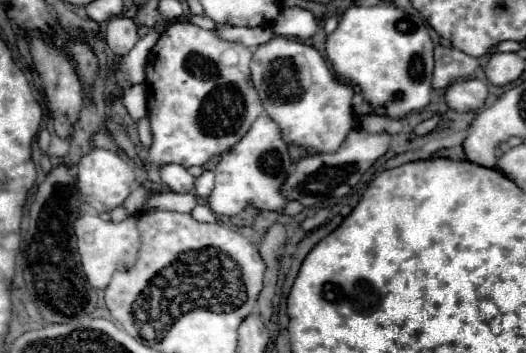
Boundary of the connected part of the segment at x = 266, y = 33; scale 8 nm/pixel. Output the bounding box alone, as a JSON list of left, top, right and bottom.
[213,23,275,49]

